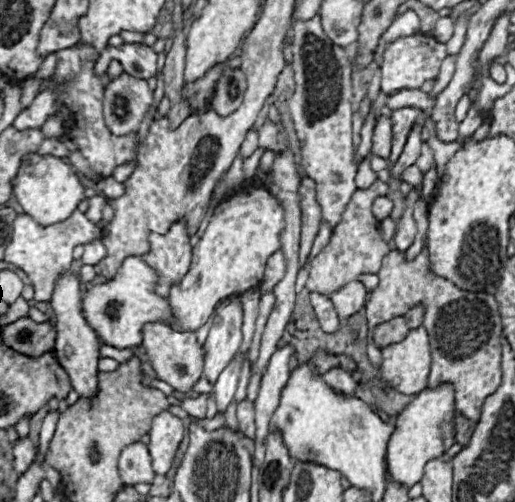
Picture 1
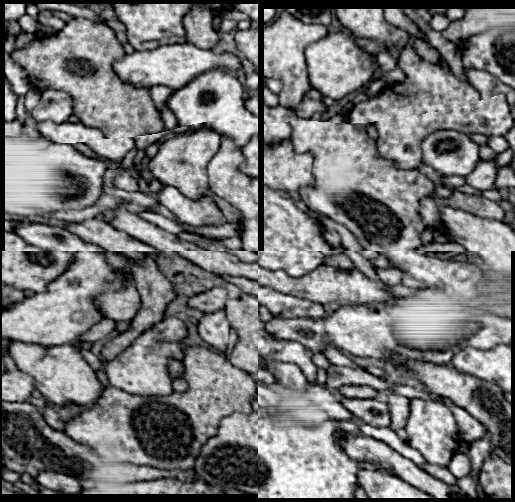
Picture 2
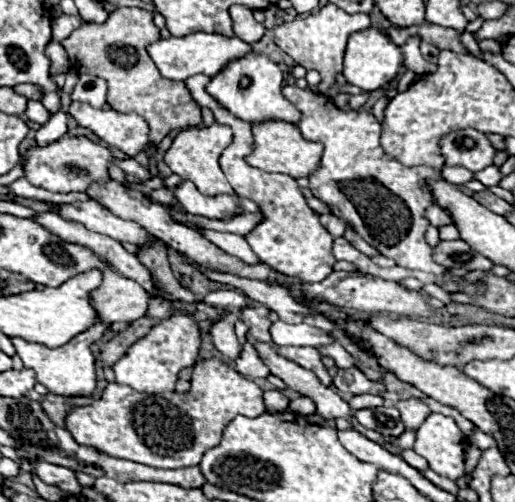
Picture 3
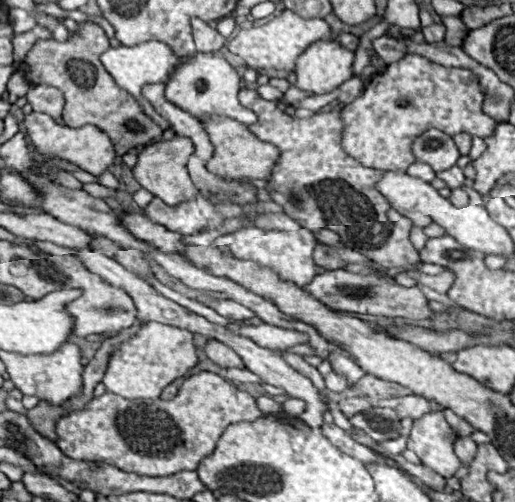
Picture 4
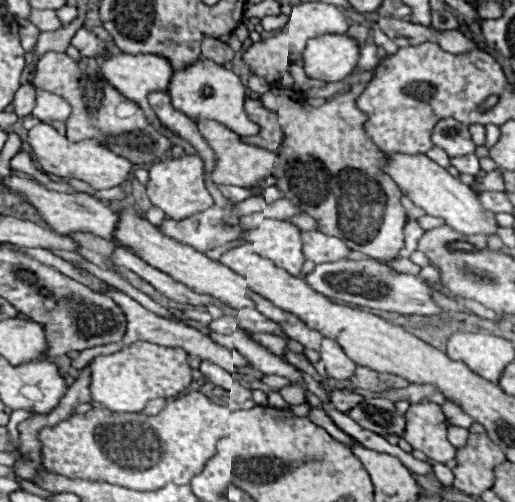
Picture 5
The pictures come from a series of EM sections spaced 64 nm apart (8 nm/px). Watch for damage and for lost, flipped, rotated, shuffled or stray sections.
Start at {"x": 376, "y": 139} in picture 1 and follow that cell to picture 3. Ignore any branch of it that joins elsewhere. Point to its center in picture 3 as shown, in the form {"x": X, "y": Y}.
{"x": 361, "y": 401}

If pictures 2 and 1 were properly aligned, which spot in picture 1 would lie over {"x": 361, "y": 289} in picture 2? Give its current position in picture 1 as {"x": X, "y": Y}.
{"x": 287, "y": 150}

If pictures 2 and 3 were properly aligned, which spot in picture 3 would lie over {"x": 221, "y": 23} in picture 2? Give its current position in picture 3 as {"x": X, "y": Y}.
{"x": 264, "y": 14}

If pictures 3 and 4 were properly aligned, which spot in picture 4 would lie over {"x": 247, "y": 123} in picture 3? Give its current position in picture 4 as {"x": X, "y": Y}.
{"x": 207, "y": 131}

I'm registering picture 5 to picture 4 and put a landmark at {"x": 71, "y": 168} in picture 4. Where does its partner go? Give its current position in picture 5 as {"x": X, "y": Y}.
{"x": 78, "y": 178}

